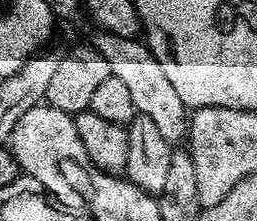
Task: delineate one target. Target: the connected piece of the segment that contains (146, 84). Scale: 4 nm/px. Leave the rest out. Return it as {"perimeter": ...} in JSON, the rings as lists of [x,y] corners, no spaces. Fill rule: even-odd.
{"perimeter":[[[99,32],[93,46],[101,56],[105,56],[113,77],[127,85],[128,91],[133,95],[136,111],[149,116],[149,120],[157,124],[157,130],[161,132],[161,136],[165,136],[167,142],[178,144],[182,138],[188,137],[189,108],[181,100],[181,96],[177,96],[177,91],[174,90],[173,83],[165,77],[161,64],[157,64],[157,60],[142,41],[122,38],[110,32]]]}

